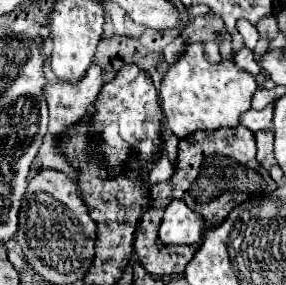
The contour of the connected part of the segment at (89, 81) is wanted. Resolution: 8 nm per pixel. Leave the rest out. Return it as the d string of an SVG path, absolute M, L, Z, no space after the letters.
M91 66L87 76L79 84L63 84L63 80L47 82L43 96L49 106L49 138L55 140L63 130L77 124L97 100L97 94L103 86L101 68Z

